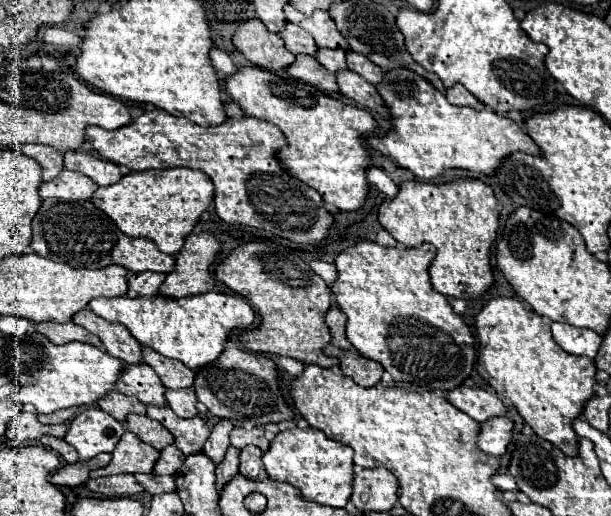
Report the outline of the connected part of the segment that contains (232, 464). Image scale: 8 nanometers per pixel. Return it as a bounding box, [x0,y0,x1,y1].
[217,448,239,492]

